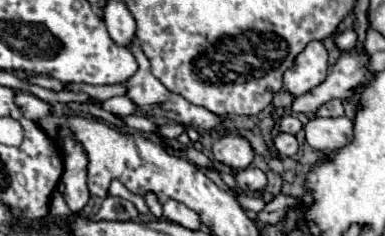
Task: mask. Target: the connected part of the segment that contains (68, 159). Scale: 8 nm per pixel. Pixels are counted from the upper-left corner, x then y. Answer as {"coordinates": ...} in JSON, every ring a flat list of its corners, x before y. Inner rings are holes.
{"coordinates":[[59,130,59,136,65,146,65,172,63,172,63,186,65,186,65,202,67,206,79,214,85,204,89,202,89,190,87,190,87,158,85,150,73,140,69,130]]}

